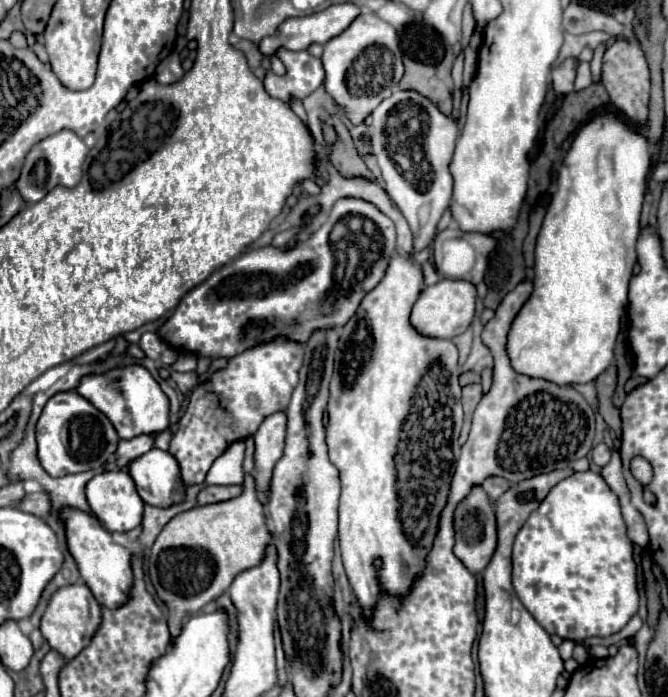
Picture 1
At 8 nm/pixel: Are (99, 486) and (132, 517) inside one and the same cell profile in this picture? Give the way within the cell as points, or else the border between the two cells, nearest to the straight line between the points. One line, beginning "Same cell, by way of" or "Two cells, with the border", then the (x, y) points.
Same cell, by way of (118, 500), (131, 513)

